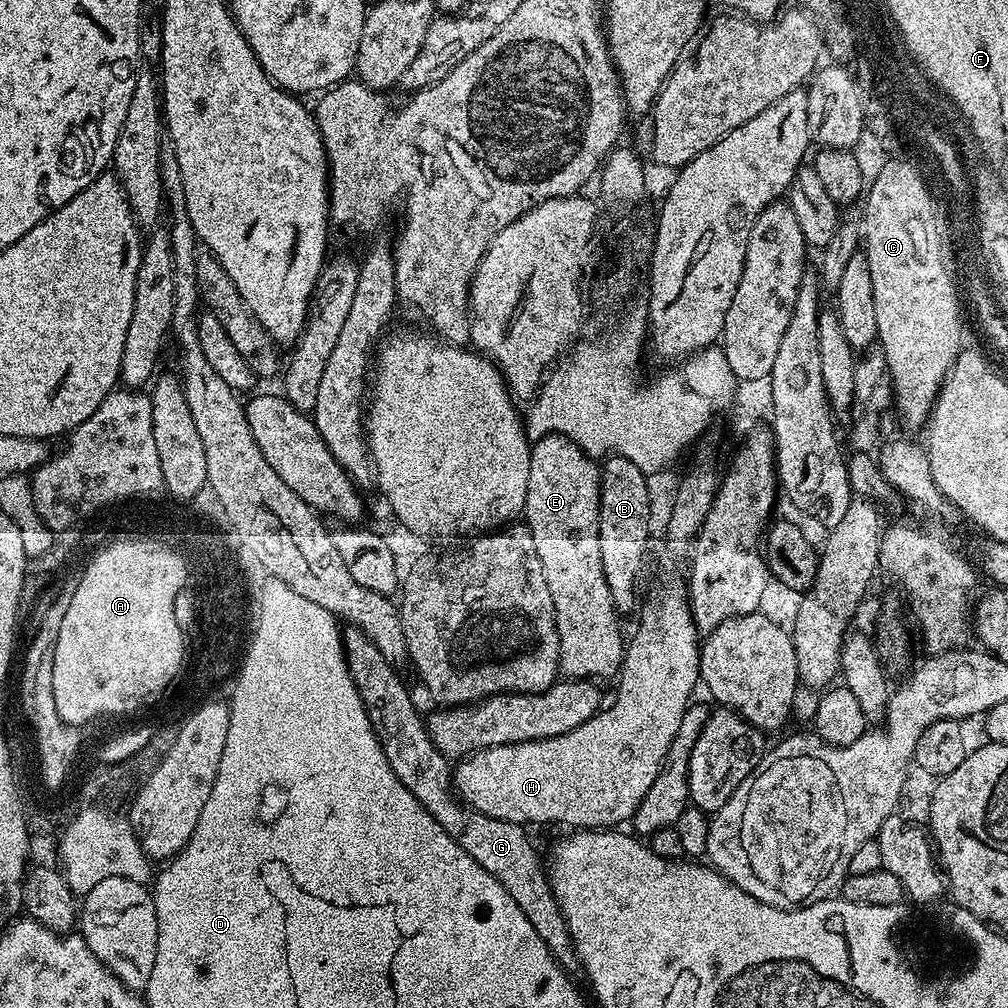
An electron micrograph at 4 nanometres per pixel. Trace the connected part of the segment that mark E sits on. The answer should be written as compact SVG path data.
M543 436L531 445L530 478L526 482L522 516L534 534L534 546L538 549L538 558L542 558L542 574L546 574L546 586L550 586L550 598L554 602L556 630L560 639L560 672L574 680L615 677L620 671L626 647L626 640L620 637L621 617L602 574L600 470L601 465L585 449L564 436Z

